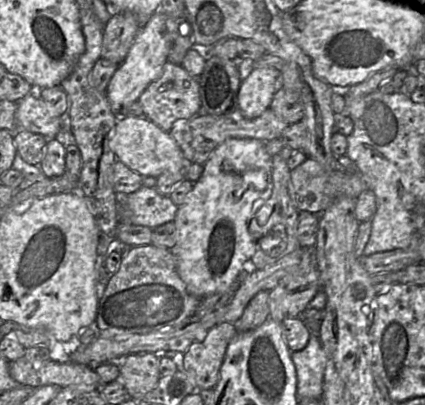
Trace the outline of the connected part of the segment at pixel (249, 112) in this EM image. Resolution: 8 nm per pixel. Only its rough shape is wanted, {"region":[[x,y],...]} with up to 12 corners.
{"region":[[252,68],[240,82],[247,119],[270,108],[282,87],[278,70]]}

